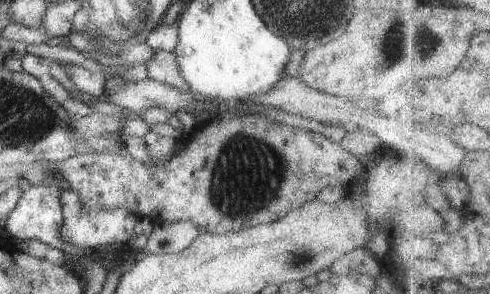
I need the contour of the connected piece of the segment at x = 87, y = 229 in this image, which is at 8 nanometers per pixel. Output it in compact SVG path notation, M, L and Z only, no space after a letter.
M72 190L61 191L60 207L63 214L60 235L71 246L94 251L98 247L103 247L103 245L111 247L127 246L133 239L132 234L136 218L132 214L126 213L123 207L113 210L100 210L88 216L82 213L77 193Z

